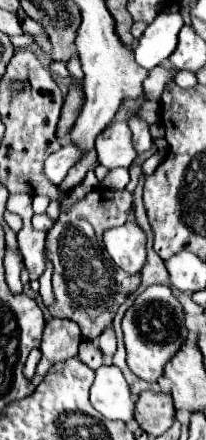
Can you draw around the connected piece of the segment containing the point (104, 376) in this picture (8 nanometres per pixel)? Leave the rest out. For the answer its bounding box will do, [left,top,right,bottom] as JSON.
[90,366,134,422]

